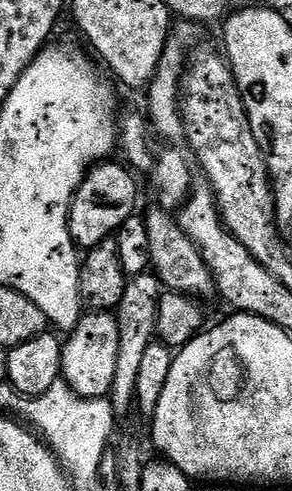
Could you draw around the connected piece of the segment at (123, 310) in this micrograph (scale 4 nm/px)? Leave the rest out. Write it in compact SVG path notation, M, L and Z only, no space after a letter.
M149 271L131 278L122 294L122 303L116 308L118 323L118 368L114 370L114 387L110 394L112 410L117 419L124 419L128 412L133 412L136 405L136 388L138 387L138 370L146 347L157 340L156 324L158 323L158 305L162 286L155 272Z

